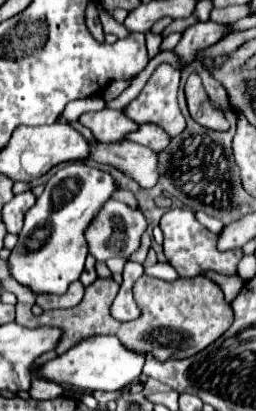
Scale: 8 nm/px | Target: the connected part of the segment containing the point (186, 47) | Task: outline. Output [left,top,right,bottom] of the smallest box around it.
[174,21,226,63]

